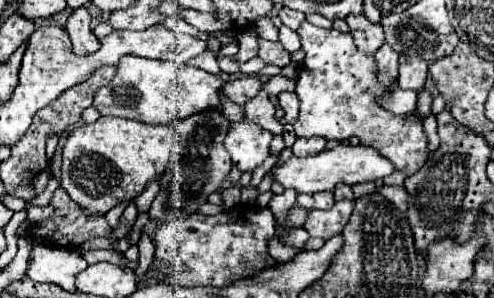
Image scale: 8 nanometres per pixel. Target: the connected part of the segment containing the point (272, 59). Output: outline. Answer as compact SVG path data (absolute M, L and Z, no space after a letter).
M259 38L259 49L257 56L261 58L267 65L277 65L277 67L285 67L291 63L291 53L285 51L285 47L279 42L273 42Z

